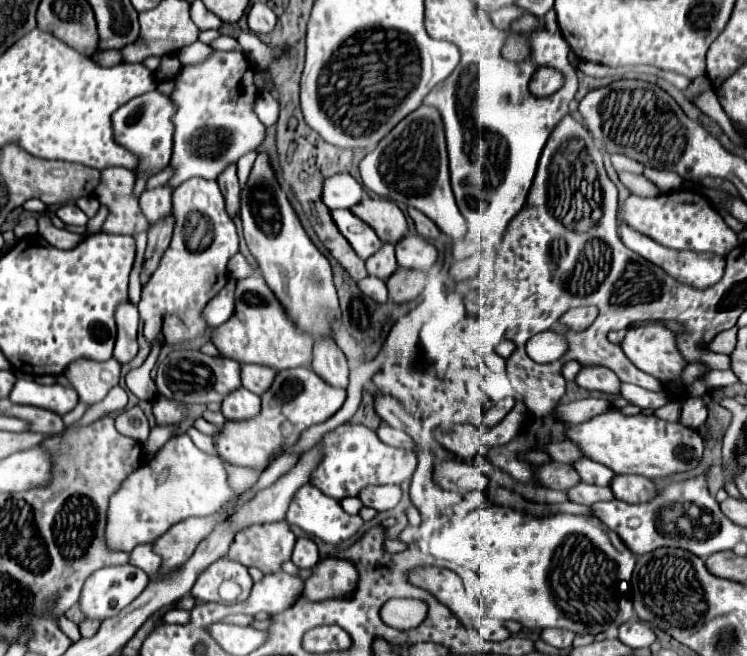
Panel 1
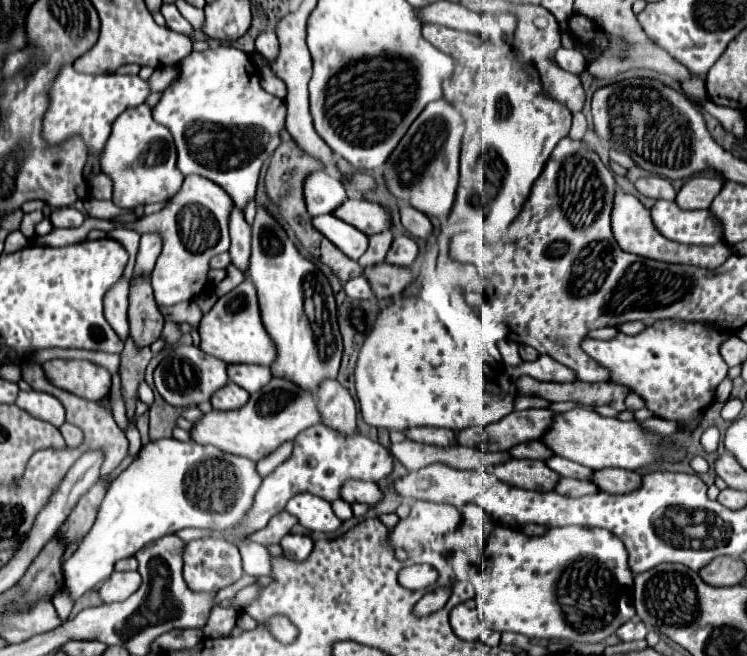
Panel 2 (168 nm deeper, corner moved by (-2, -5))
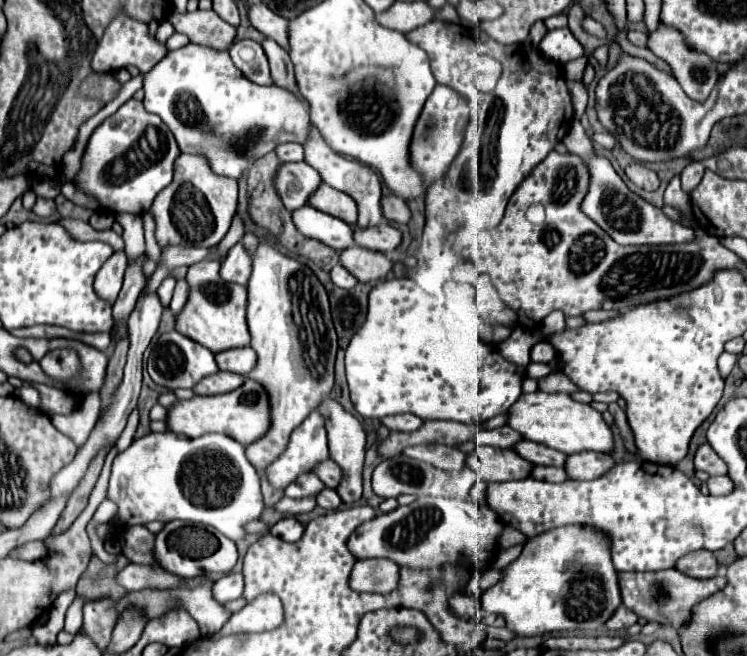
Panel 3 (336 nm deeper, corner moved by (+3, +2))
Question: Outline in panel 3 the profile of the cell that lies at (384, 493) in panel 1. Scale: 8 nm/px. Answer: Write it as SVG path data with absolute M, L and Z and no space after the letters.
M331 459L317 463L313 473L315 473L327 487L331 487L331 489L335 489L335 485L339 485L339 481L341 481L341 469L339 469L339 465L335 465L335 461L331 461Z

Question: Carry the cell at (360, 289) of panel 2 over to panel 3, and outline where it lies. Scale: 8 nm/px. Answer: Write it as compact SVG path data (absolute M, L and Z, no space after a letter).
M335 265L329 275L331 275L331 281L341 289L351 289L357 283L357 279L343 265Z

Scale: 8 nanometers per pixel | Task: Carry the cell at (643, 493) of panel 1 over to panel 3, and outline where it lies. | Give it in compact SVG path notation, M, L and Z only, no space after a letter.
M595 451L575 453L567 455L565 473L569 475L569 479L585 481L603 475L607 469L611 469L611 465L615 465L615 461L607 453L595 453Z

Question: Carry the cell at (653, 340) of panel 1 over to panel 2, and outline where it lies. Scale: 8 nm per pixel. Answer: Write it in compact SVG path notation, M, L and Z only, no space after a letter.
M658 320L644 332L636 336L626 336L618 334L614 340L602 342L594 338L584 338L580 342L580 348L594 358L598 364L608 366L612 372L612 380L618 384L628 386L632 392L640 394L646 400L646 408L652 410L658 418L664 420L684 420L688 422L688 432L700 422L700 412L712 404L716 386L726 378L728 366L720 358L718 346L722 340L730 334L722 334L718 328L712 328L712 324L692 324L692 322L676 322L676 320Z

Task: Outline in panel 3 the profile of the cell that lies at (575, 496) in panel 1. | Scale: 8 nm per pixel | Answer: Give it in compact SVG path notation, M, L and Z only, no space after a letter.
M535 465L535 467L531 469L531 477L533 477L533 479L539 479L539 481L561 483L561 481L567 479L567 473L565 473L565 469L561 469L561 467L553 467L553 465L549 465L549 467Z

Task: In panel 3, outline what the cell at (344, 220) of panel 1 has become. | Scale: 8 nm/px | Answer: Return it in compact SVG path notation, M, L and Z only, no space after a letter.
M305 205L303 209L291 211L291 217L293 217L295 227L309 239L317 239L337 251L353 245L351 225L343 223L341 219L329 213L323 213Z

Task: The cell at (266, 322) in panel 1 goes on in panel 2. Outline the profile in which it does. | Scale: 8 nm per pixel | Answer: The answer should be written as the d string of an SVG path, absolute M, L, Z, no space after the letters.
M248 278L240 286L236 286L234 290L230 290L222 298L218 298L214 308L202 316L200 338L202 338L200 348L206 354L224 360L226 364L272 366L276 360L276 346L262 324L256 288Z

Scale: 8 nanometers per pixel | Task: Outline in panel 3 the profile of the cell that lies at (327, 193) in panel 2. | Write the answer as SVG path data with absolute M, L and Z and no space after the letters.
M305 161L283 163L275 173L275 191L289 211L303 207L319 183L319 173Z

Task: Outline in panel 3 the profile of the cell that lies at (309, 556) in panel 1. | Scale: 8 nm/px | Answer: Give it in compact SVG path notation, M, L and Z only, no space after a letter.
M283 517L271 527L271 533L293 543L293 541L299 541L299 537L303 535L303 525L295 517Z

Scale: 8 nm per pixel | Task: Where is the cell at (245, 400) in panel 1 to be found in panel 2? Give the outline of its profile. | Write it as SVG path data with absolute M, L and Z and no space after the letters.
M228 382L224 388L220 388L220 392L216 392L216 396L212 396L212 406L214 410L238 410L248 402L250 394L236 386L234 382Z

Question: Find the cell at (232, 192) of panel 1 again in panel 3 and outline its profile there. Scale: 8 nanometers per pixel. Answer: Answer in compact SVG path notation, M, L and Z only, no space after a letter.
M237 243L229 249L227 259L221 265L221 277L237 285L247 285L249 275L251 275L251 257L243 249L243 245Z

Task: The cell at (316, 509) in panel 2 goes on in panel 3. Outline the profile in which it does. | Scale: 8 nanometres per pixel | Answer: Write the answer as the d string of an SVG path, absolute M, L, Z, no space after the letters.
M301 473L287 489L285 495L299 499L299 497L309 497L309 495L317 495L323 489L323 481L319 481L319 477L315 477L315 473Z

